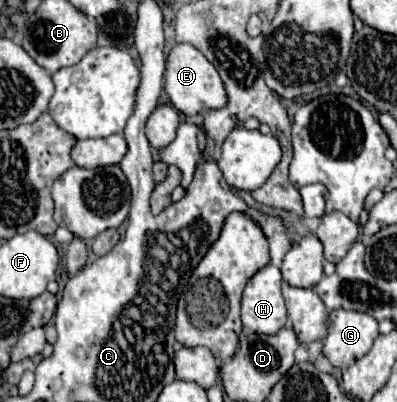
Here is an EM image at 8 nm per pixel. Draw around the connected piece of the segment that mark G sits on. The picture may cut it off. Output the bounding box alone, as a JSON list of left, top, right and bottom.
[322,310,378,370]

